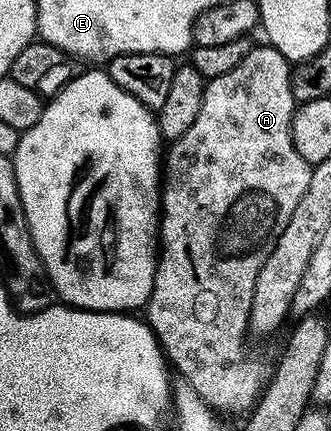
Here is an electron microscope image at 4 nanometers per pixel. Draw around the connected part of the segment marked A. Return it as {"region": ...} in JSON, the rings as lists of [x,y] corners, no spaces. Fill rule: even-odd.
{"region":[[[270,45],[253,46],[242,61],[235,65],[230,72],[207,80],[204,84],[204,96],[202,97],[202,109],[198,113],[194,125],[182,133],[182,137],[171,140],[169,149],[166,151],[166,158],[162,163],[162,210],[160,212],[160,241],[158,244],[158,258],[156,261],[156,272],[154,273],[154,289],[150,293],[146,304],[146,322],[156,335],[160,348],[164,351],[167,362],[174,368],[175,374],[181,379],[185,379],[198,393],[198,397],[212,408],[213,412],[225,411],[228,415],[240,415],[251,412],[256,402],[260,399],[260,394],[264,392],[264,384],[269,378],[270,371],[263,367],[256,359],[244,359],[244,354],[248,351],[248,339],[250,332],[248,318],[250,317],[251,302],[254,298],[255,281],[258,273],[263,267],[263,263],[270,257],[271,250],[274,249],[278,237],[286,228],[286,223],[293,216],[294,209],[301,201],[302,195],[306,193],[307,186],[310,185],[313,164],[302,161],[298,149],[294,149],[292,140],[292,118],[297,109],[297,101],[292,92],[292,67],[278,49]]]}

